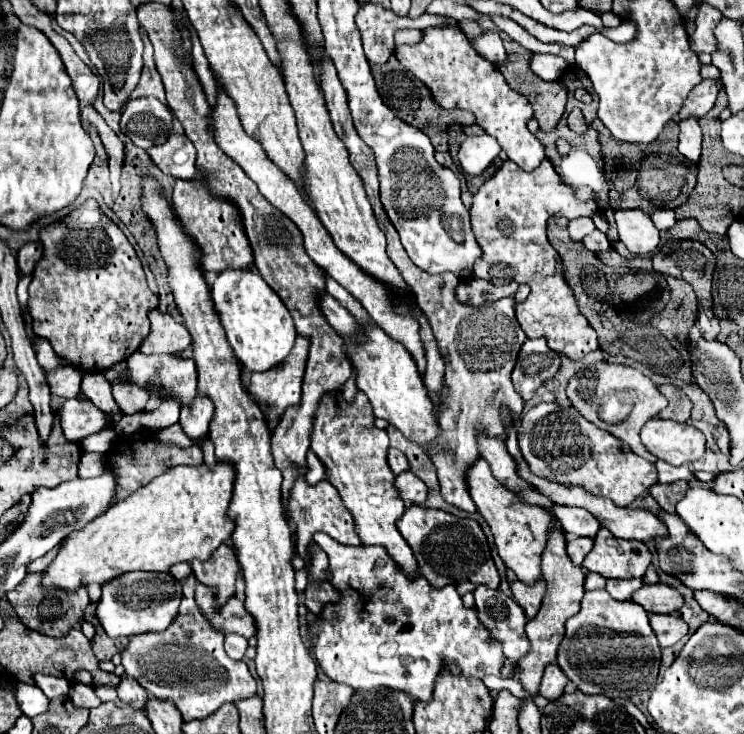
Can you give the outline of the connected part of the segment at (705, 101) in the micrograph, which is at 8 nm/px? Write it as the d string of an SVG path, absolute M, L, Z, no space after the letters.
M703 79L687 97L683 109L679 111L679 119L693 115L693 117L703 117L711 111L713 103L717 99L717 87L711 79Z

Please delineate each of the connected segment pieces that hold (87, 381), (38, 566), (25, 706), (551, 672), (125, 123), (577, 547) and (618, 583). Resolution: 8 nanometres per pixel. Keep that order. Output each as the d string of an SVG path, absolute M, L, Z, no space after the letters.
M103 373L85 375L81 383L81 391L85 391L85 397L89 397L101 411L113 411L117 413L117 403L111 397L109 381L103 377Z
M49 551L49 553L45 553L43 557L39 557L39 559L35 559L33 563L29 563L29 567L27 567L27 573L33 573L33 571L43 571L53 559L55 559L55 555L57 555L57 551Z
M15 683L15 693L17 693L17 703L21 707L21 713L25 713L27 717L41 715L49 707L49 697L35 685Z
M549 665L545 669L545 675L543 675L543 681L539 687L539 695L547 697L547 699L557 699L563 695L567 681L569 679L565 679L565 673L557 665Z
M141 97L141 99L131 99L127 109L121 115L121 131L137 145L143 149L149 149L155 145L155 141L165 135L171 135L171 127L173 127L173 115L169 111L169 107L165 103L161 103L159 99L153 97Z
M575 537L575 539L569 539L567 541L567 553L571 557L573 563L581 565L585 555L591 551L593 547L593 539L591 537Z
M607 579L607 591L613 599L617 601L627 601L631 599L633 591L637 591L641 587L643 579Z

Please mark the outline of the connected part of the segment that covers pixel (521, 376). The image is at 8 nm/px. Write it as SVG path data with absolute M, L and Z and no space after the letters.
M527 339L519 351L517 365L513 369L513 385L517 393L529 401L531 395L561 369L561 355L549 349L545 339Z

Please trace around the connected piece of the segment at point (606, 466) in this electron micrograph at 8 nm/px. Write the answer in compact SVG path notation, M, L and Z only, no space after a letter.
M539 403L523 413L517 435L521 455L537 477L561 485L579 485L591 495L611 499L617 505L631 505L657 483L657 469L653 463L635 455L611 433L589 423L573 407L565 409L557 403Z

